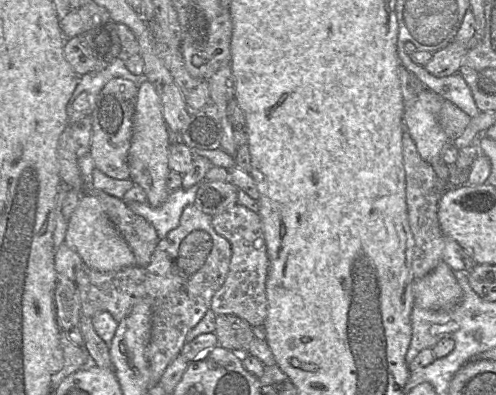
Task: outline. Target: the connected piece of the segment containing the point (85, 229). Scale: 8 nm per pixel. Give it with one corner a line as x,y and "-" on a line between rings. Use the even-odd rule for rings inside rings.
82,193
69,218
65,243
80,255
84,264
100,272
118,271
136,264
129,245
108,218
99,199
91,193

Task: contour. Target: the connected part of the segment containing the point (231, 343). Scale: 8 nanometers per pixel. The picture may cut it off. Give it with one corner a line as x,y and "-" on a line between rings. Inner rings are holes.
216,315
214,333
217,336
218,345
240,355
248,354
247,350
255,338
252,326
235,315

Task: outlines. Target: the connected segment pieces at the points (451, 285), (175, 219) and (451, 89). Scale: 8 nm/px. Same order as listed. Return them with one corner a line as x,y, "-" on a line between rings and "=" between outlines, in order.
443,260
427,275
412,283
414,305
431,310
450,310
460,303
463,291
453,270
=
199,183
190,188
180,187
170,191
166,200
157,207
151,206
147,202
124,202
132,212
149,221
156,229
158,237
163,239
171,230
179,226
184,208
194,205
198,189
=
399,53
399,60
428,89
452,102
471,118
479,115
480,111
475,104
472,92
460,72
439,78
430,74
424,66
413,63
406,53

